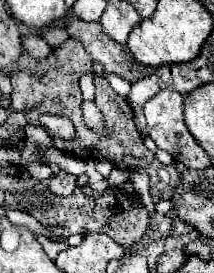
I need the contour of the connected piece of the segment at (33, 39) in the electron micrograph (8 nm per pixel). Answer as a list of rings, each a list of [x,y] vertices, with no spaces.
[[[37,34],[23,36],[21,42],[23,42],[23,46],[33,54],[33,58],[45,58],[45,56],[51,52],[51,46],[47,44],[47,40],[43,40],[43,38],[37,36]]]

